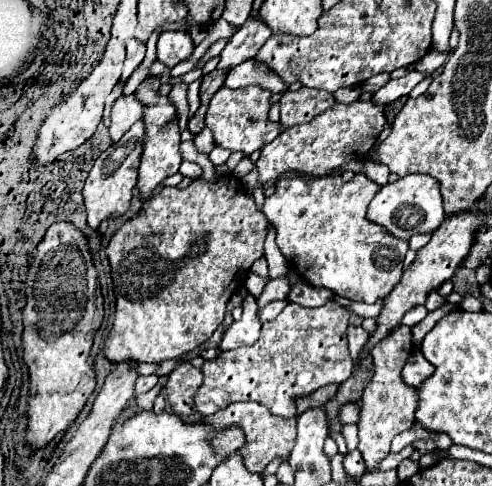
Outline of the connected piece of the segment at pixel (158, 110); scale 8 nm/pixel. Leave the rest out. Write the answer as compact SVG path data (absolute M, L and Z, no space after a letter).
M148 77L146 81L140 83L140 87L136 89L136 97L148 105L144 111L144 123L146 123L146 143L144 143L144 151L142 151L142 161L140 161L140 177L138 177L138 191L142 199L150 199L154 193L154 189L170 175L178 173L180 163L182 163L182 155L180 155L180 131L178 125L174 121L176 117L176 109L174 105L168 101L168 97L160 97L156 95L158 91L158 77Z

